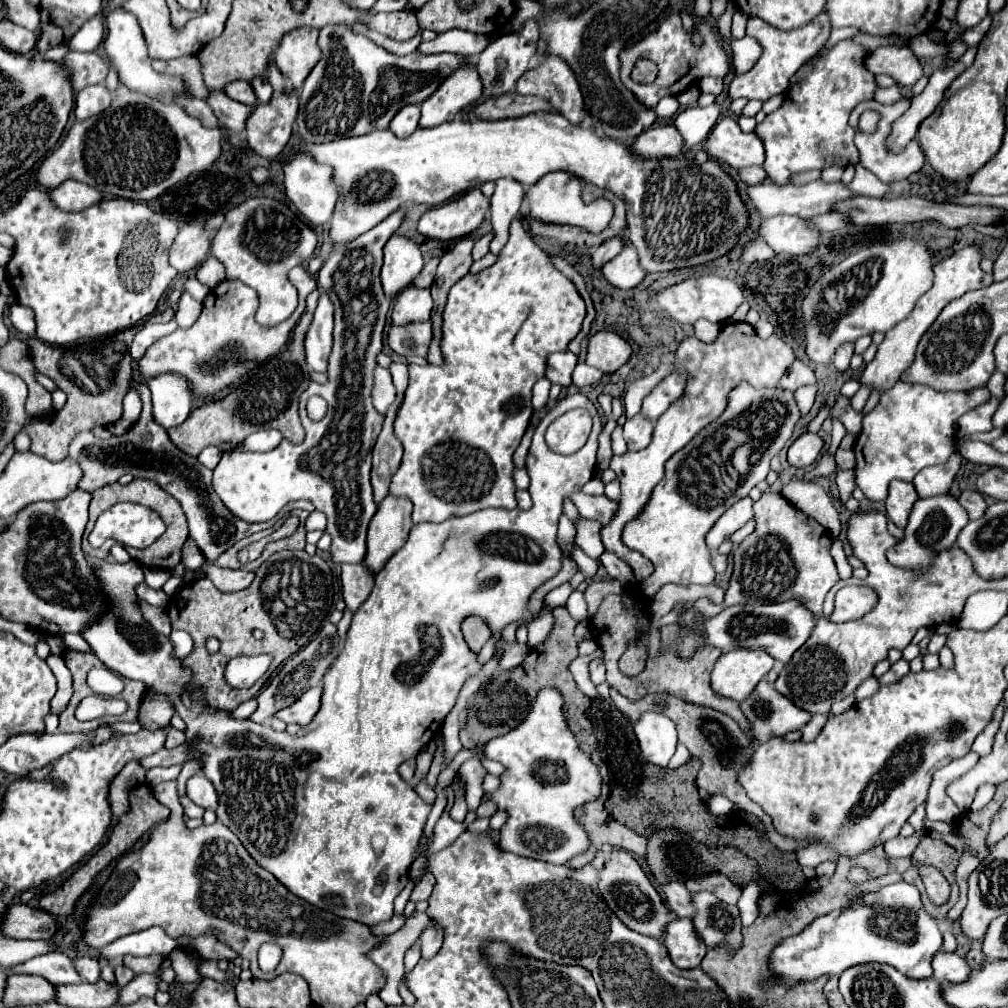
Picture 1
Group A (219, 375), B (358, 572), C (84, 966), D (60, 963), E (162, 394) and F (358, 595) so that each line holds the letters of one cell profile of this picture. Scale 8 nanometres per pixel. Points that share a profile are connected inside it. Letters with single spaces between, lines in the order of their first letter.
A
B F
C
D
E

